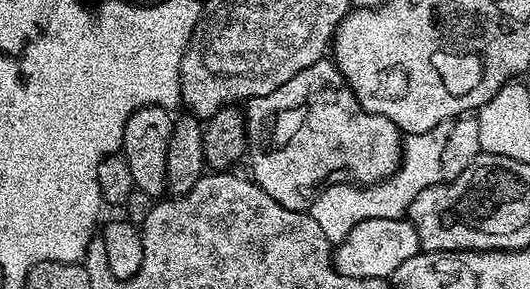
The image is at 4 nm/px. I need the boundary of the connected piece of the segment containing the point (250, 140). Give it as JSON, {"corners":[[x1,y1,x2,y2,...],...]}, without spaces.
{"corners":[[324,58,313,62,313,66,305,66,305,70,301,70,301,74,293,74,293,78,289,78,289,82,285,82,281,86,277,86,277,90,273,90,264,96,253,96,245,104,245,115,247,118,247,155,246,159,251,160,251,172,256,184,261,190,265,190,265,194,269,194,269,198,273,198,277,202,281,202,281,206,285,206,289,210,304,211,310,205,311,201,329,186,337,186,338,184,380,184,382,180,388,180,400,164,403,163,403,141,399,127,389,118,385,118,381,114,373,114,369,110,365,110,361,106,361,102,357,102,357,98,351,93,351,87,347,84,346,77,343,76,342,70,335,64,334,59]]}

